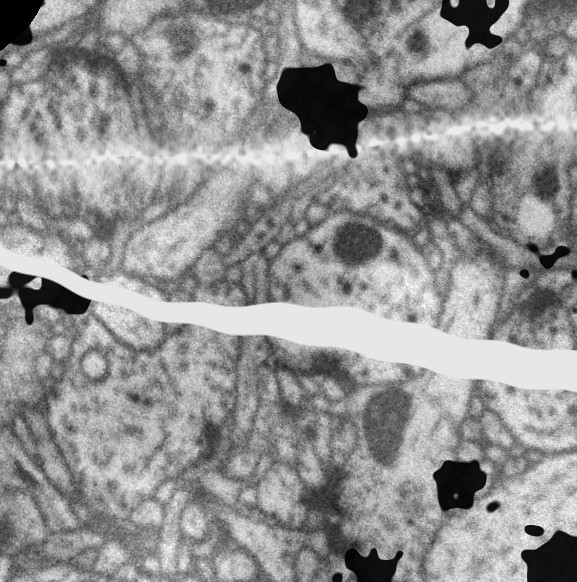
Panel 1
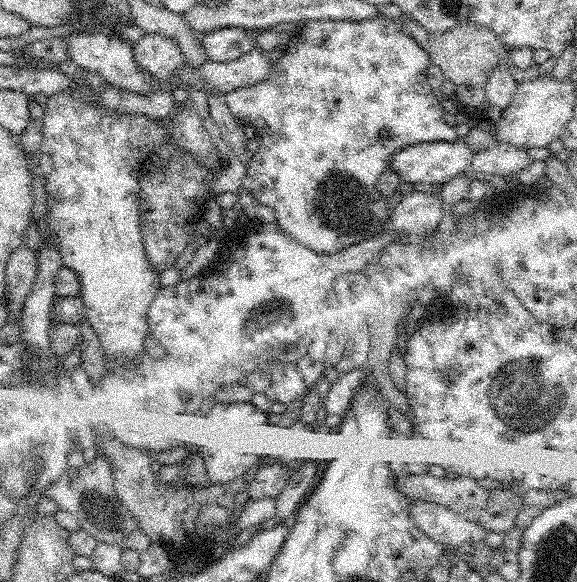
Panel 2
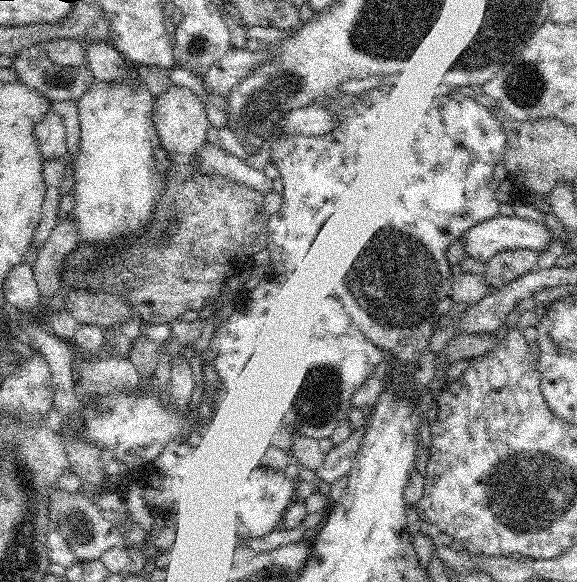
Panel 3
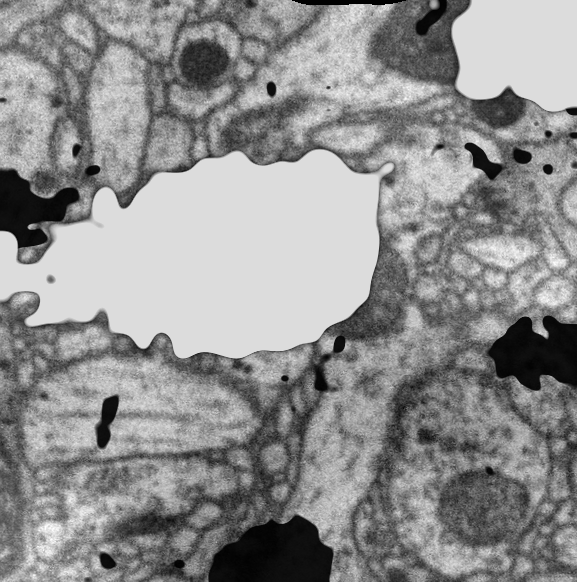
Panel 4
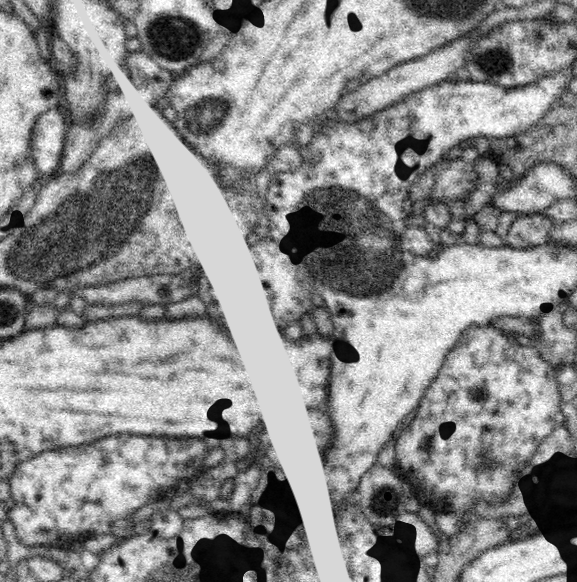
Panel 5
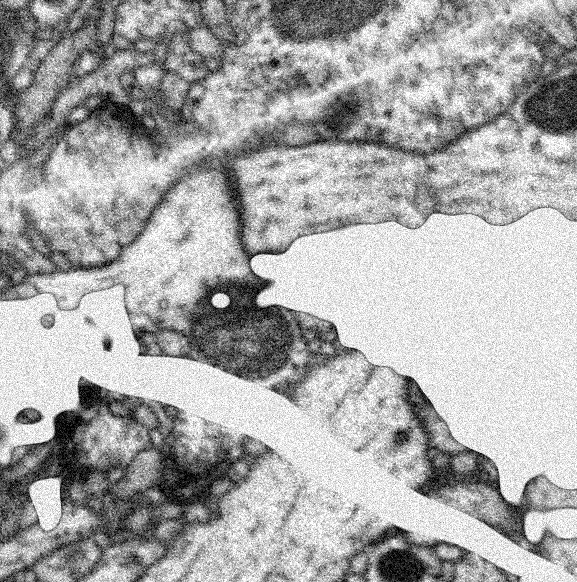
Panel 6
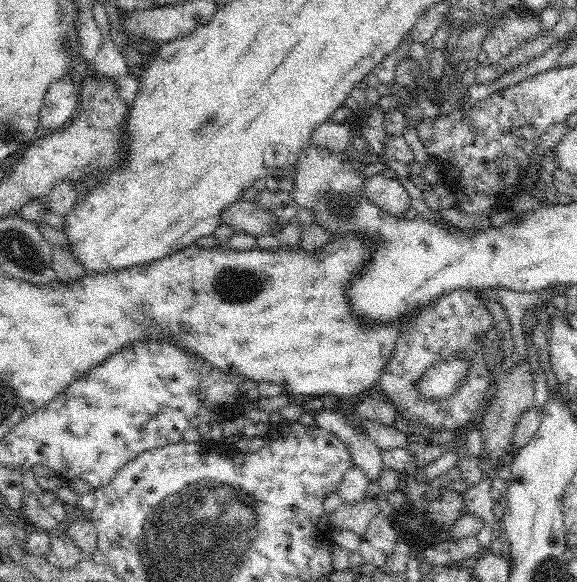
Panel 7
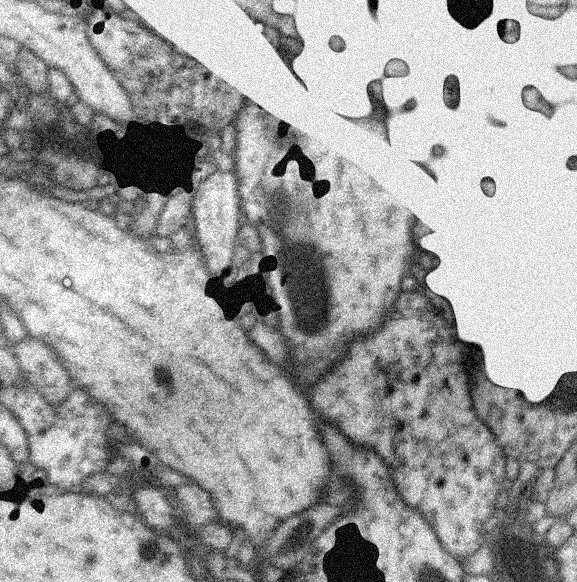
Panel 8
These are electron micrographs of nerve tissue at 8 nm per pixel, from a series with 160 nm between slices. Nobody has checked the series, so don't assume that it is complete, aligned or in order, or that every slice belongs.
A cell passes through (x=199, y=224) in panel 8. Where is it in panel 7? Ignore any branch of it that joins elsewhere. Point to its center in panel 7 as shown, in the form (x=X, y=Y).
(x=389, y=194)

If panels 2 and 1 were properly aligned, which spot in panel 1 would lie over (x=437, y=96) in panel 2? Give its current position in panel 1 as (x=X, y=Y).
(x=57, y=353)

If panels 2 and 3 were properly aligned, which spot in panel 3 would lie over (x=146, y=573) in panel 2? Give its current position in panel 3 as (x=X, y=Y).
(x=106, y=580)

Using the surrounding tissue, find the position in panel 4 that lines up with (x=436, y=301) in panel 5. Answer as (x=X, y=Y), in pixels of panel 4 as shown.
(x=432, y=350)

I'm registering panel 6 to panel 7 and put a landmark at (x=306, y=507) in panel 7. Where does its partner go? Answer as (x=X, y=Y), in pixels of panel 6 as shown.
(x=219, y=45)

